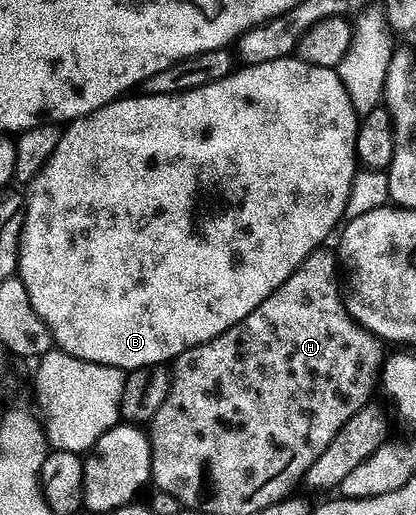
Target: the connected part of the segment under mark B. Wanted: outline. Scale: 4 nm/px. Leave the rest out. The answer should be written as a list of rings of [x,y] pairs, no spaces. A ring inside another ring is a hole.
[[[287,57],[276,61],[254,61],[251,64],[251,67],[239,66],[228,77],[220,77],[220,81],[212,81],[212,85],[200,85],[198,88],[190,88],[187,91],[172,92],[167,95],[130,93],[121,99],[113,99],[108,105],[104,105],[84,117],[72,119],[62,127],[60,145],[56,145],[56,149],[52,149],[52,157],[48,157],[44,169],[40,173],[36,173],[36,177],[28,184],[26,226],[22,228],[22,240],[18,246],[18,270],[16,272],[17,278],[24,281],[24,289],[28,289],[28,299],[32,301],[32,307],[36,309],[36,313],[40,313],[40,317],[48,325],[57,350],[68,353],[72,357],[80,357],[84,361],[96,361],[100,365],[118,367],[124,373],[134,371],[138,367],[157,367],[169,364],[177,359],[180,353],[184,353],[204,341],[212,341],[212,337],[224,333],[232,325],[236,325],[244,317],[248,317],[248,313],[252,313],[252,309],[256,309],[260,305],[260,301],[268,298],[312,252],[319,250],[325,244],[322,242],[330,234],[332,234],[331,236],[335,234],[336,228],[343,222],[346,214],[346,202],[348,201],[348,193],[352,189],[354,172],[360,167],[357,153],[360,116],[356,113],[356,109],[348,97],[348,89],[344,89],[335,68],[305,63],[304,60],[297,57]]]

